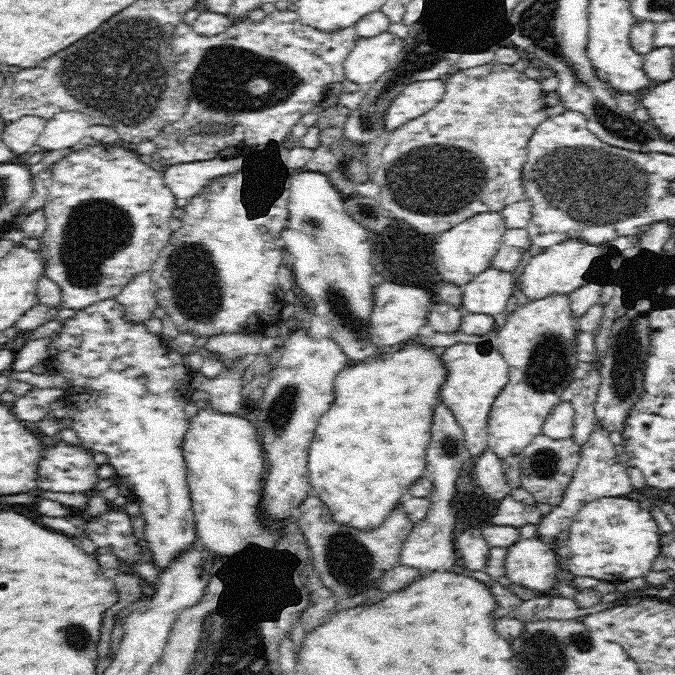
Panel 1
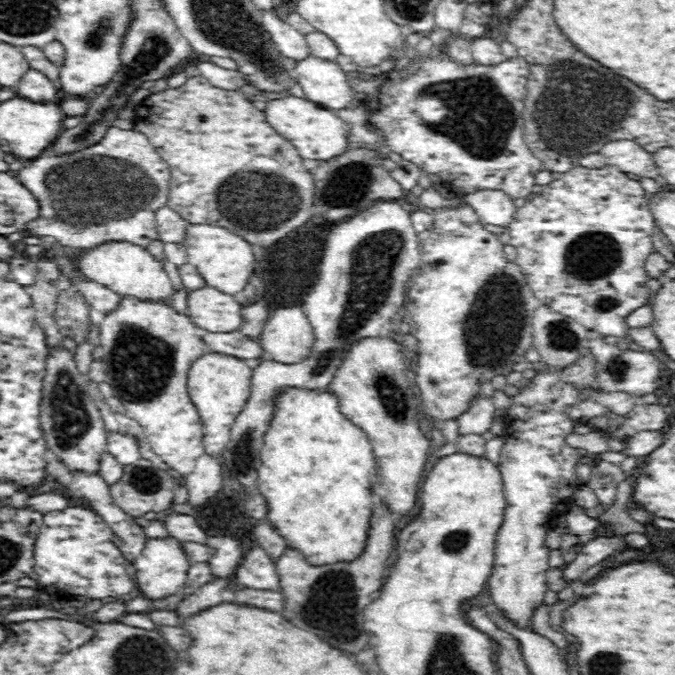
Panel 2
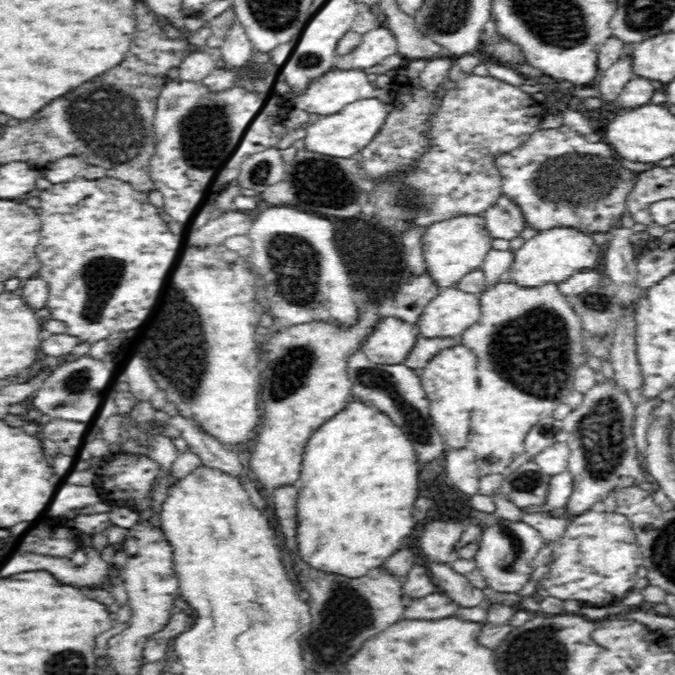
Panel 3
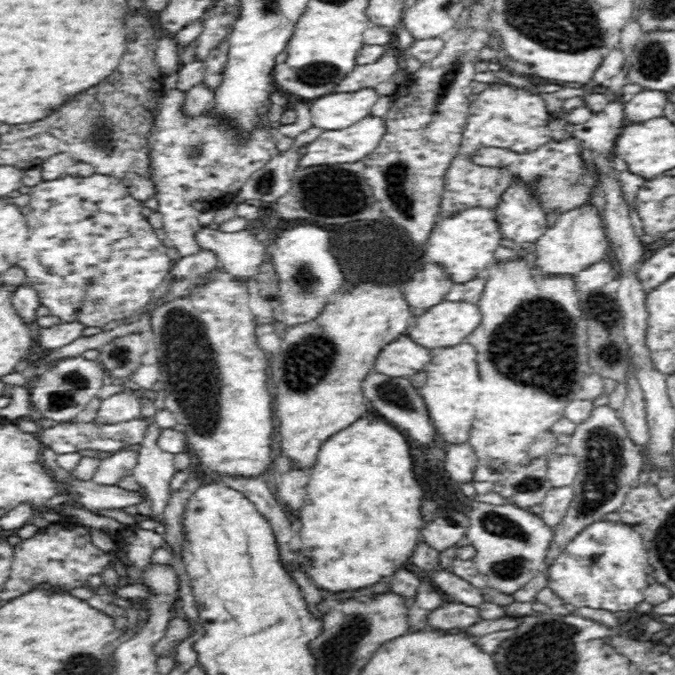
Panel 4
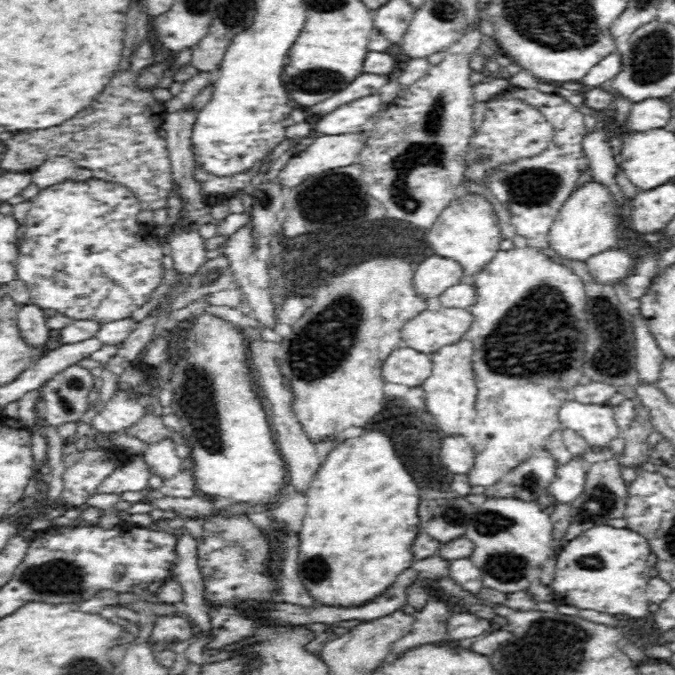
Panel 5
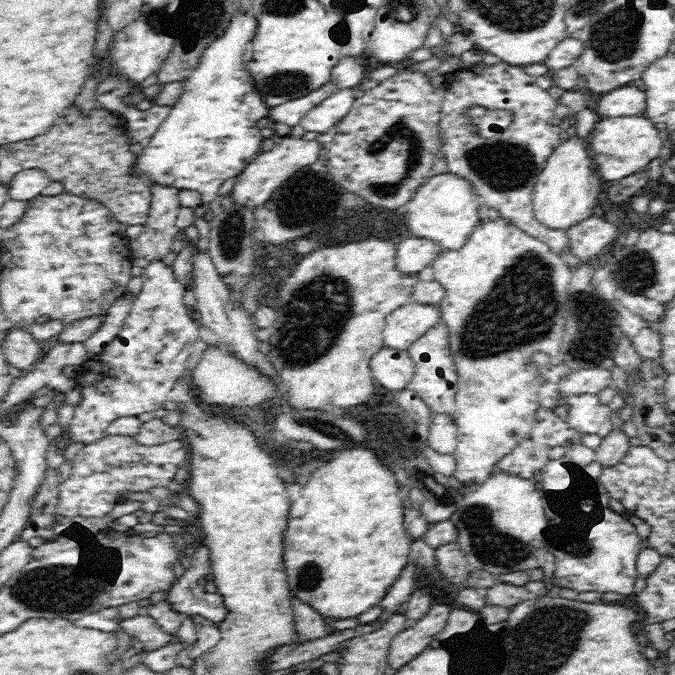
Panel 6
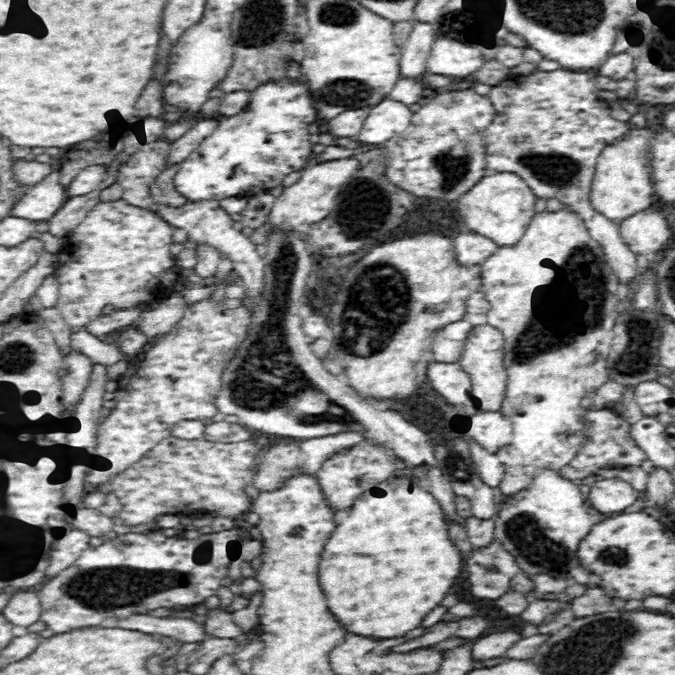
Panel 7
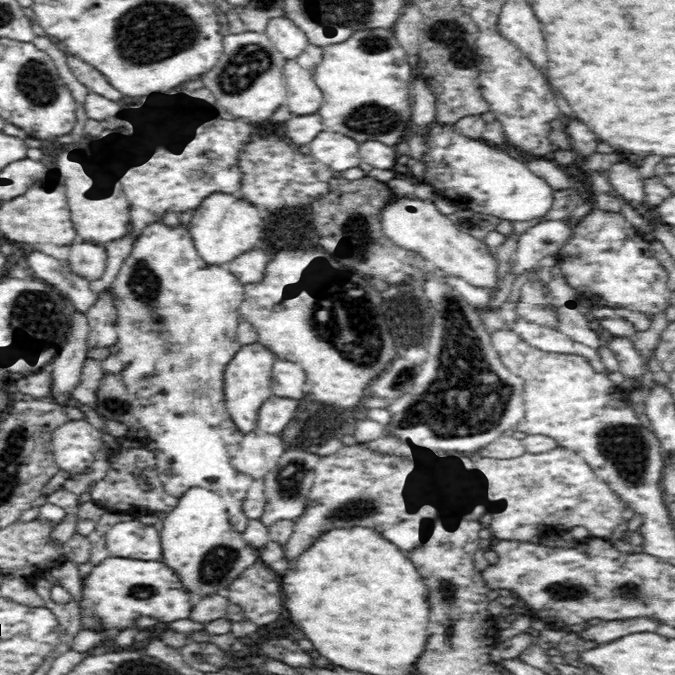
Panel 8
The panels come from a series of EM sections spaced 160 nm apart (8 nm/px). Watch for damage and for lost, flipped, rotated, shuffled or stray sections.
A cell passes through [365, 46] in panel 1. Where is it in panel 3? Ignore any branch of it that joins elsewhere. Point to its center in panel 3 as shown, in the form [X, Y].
[329, 94]

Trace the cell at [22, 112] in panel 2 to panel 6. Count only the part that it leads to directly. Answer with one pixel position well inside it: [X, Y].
[619, 146]

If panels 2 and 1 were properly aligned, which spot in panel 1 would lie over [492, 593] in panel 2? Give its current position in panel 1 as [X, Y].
[196, 573]

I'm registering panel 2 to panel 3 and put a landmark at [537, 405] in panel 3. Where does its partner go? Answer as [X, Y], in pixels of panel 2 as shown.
[135, 406]

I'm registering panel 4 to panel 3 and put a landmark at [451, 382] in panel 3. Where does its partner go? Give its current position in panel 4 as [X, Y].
[455, 384]

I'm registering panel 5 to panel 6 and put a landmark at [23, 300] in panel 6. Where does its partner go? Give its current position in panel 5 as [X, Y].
[46, 291]

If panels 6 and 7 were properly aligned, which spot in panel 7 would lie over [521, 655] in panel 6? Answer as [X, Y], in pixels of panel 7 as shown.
[563, 663]

